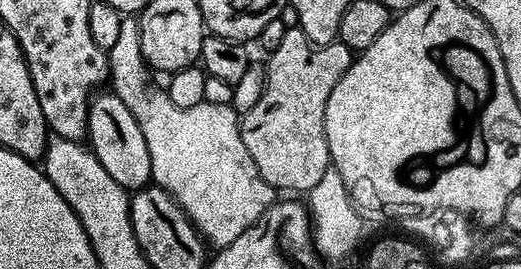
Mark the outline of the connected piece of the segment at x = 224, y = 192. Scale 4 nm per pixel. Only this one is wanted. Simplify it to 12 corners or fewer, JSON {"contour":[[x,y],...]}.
{"contour":[[139,23],[108,51],[152,182],[206,244],[275,202],[232,105],[179,109],[149,80]]}

